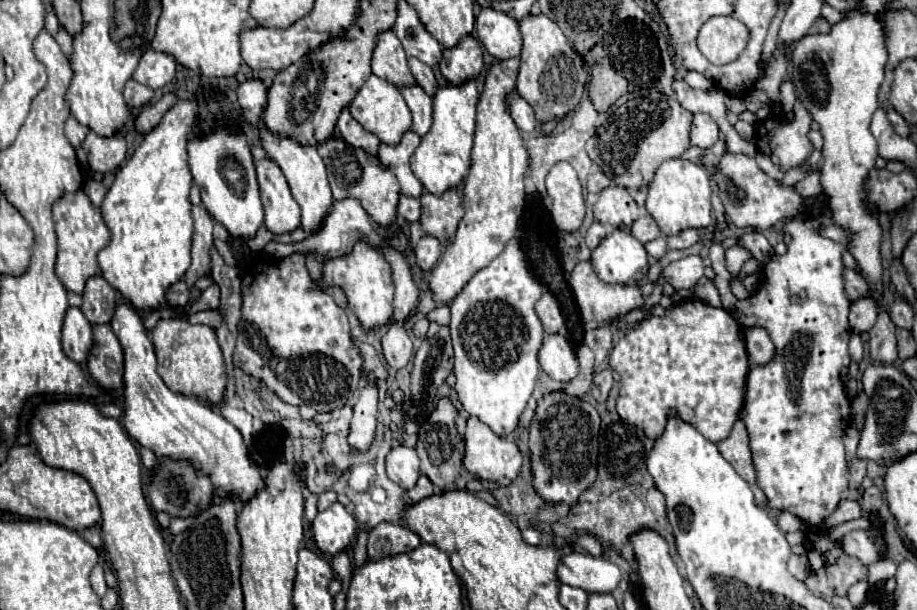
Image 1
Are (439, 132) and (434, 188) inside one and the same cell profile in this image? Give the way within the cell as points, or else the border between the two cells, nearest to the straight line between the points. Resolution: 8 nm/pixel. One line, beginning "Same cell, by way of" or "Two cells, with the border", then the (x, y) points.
Same cell, by way of (429, 143), (432, 188)

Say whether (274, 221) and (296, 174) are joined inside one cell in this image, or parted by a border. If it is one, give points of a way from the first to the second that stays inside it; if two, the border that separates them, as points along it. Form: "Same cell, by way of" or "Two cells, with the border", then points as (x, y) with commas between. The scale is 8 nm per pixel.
Two cells, with the border (266, 157), (273, 159), (283, 171), (289, 183), (291, 194), (295, 198), (295, 202), (301, 207), (302, 226)

